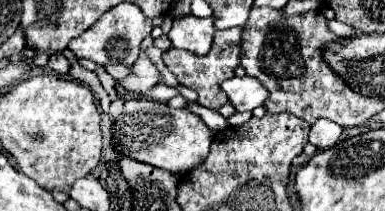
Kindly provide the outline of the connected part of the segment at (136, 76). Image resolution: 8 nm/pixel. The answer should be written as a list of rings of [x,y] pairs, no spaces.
[[[147,36],[147,38],[143,40],[143,54],[139,54],[135,66],[131,68],[131,74],[129,74],[125,80],[121,80],[123,86],[127,86],[127,90],[147,92],[147,90],[151,90],[153,86],[157,86],[157,84],[161,82],[161,74],[159,74],[159,70],[155,68],[153,60],[151,60],[149,54],[147,54],[147,48],[149,48],[151,44],[153,44],[153,38]]]

